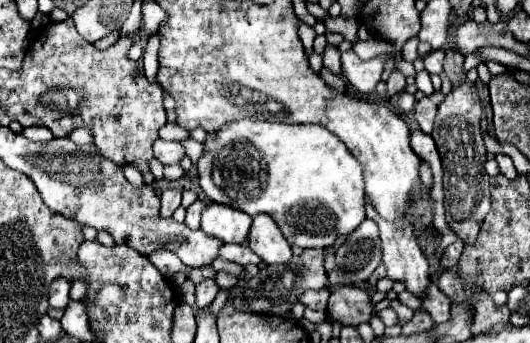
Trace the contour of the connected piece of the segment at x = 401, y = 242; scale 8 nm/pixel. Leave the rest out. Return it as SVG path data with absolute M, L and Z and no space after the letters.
M369 201L365 205L367 209L367 217L373 219L377 225L379 225L379 231L381 231L381 243L383 243L383 263L385 263L385 269L387 269L387 277L389 279L401 279L405 283L405 289L413 295L417 295L417 299L423 303L423 299L427 297L427 289L431 285L431 279L429 279L429 261L427 257L421 253L419 245L417 245L417 239L415 239L415 233L413 233L413 225L403 217L403 221L399 221L399 225L391 225L387 221L383 221L375 209L371 209Z

